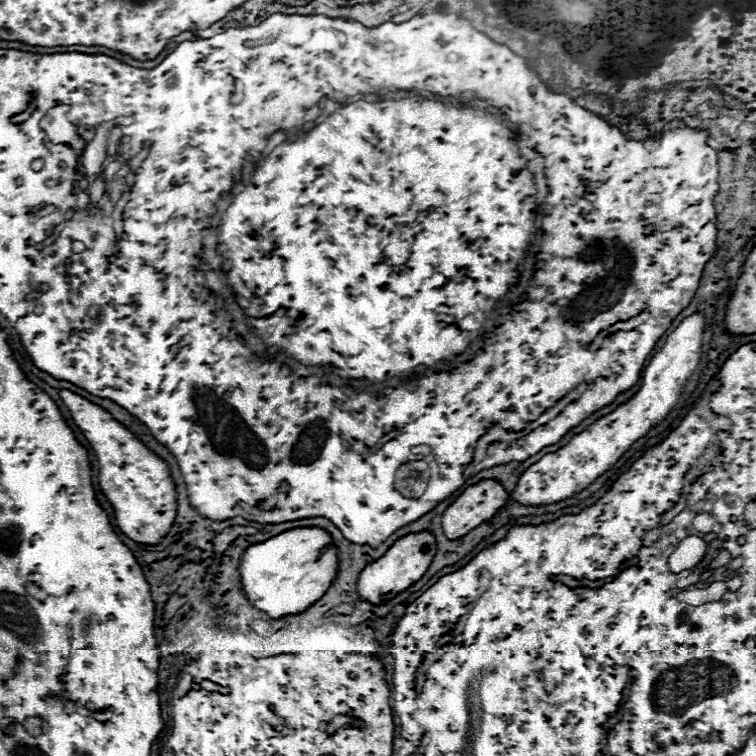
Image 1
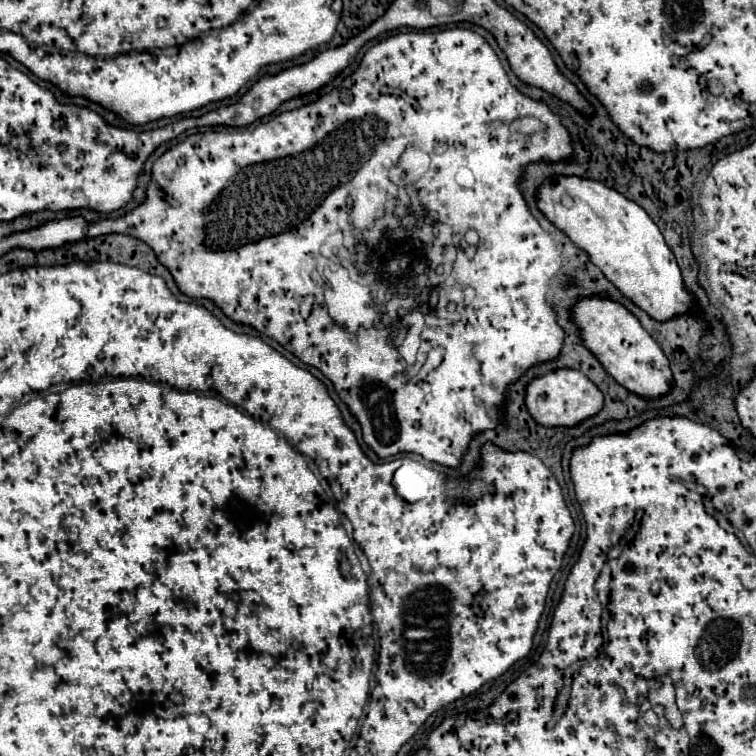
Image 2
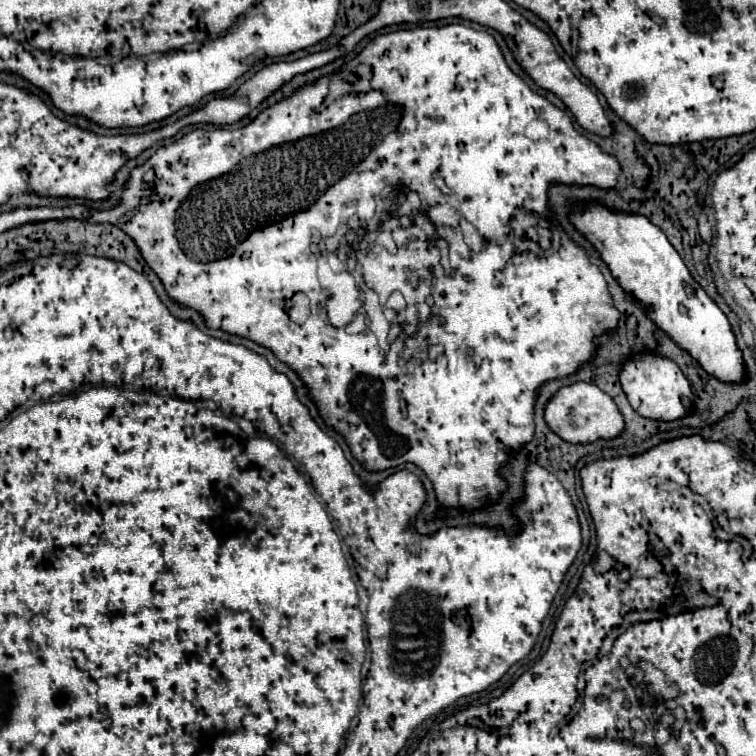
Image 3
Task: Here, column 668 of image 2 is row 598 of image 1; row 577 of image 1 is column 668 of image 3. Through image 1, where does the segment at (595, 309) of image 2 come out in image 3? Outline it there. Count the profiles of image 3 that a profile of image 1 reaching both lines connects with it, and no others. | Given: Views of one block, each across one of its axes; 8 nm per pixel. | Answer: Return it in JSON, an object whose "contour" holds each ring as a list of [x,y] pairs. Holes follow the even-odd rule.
{"contour":[[[652,354],[632,356],[620,372],[620,384],[626,392],[630,406],[644,418],[672,422],[672,420],[688,416],[694,410],[694,404],[692,404],[694,394],[692,394],[690,382],[678,368],[678,364],[668,358],[652,356]]]}

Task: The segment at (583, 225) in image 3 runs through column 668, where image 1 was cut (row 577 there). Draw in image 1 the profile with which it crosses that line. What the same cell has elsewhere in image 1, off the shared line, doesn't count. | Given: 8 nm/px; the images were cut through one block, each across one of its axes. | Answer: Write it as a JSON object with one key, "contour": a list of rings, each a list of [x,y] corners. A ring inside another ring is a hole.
{"contour":[[[318,526],[292,528],[268,538],[266,542],[254,544],[242,554],[242,564],[240,564],[240,576],[242,576],[242,584],[248,600],[258,610],[266,612],[268,618],[298,614],[306,610],[308,606],[312,606],[316,600],[322,598],[322,594],[330,588],[336,574],[338,574],[338,550],[332,546],[332,534]]]}

